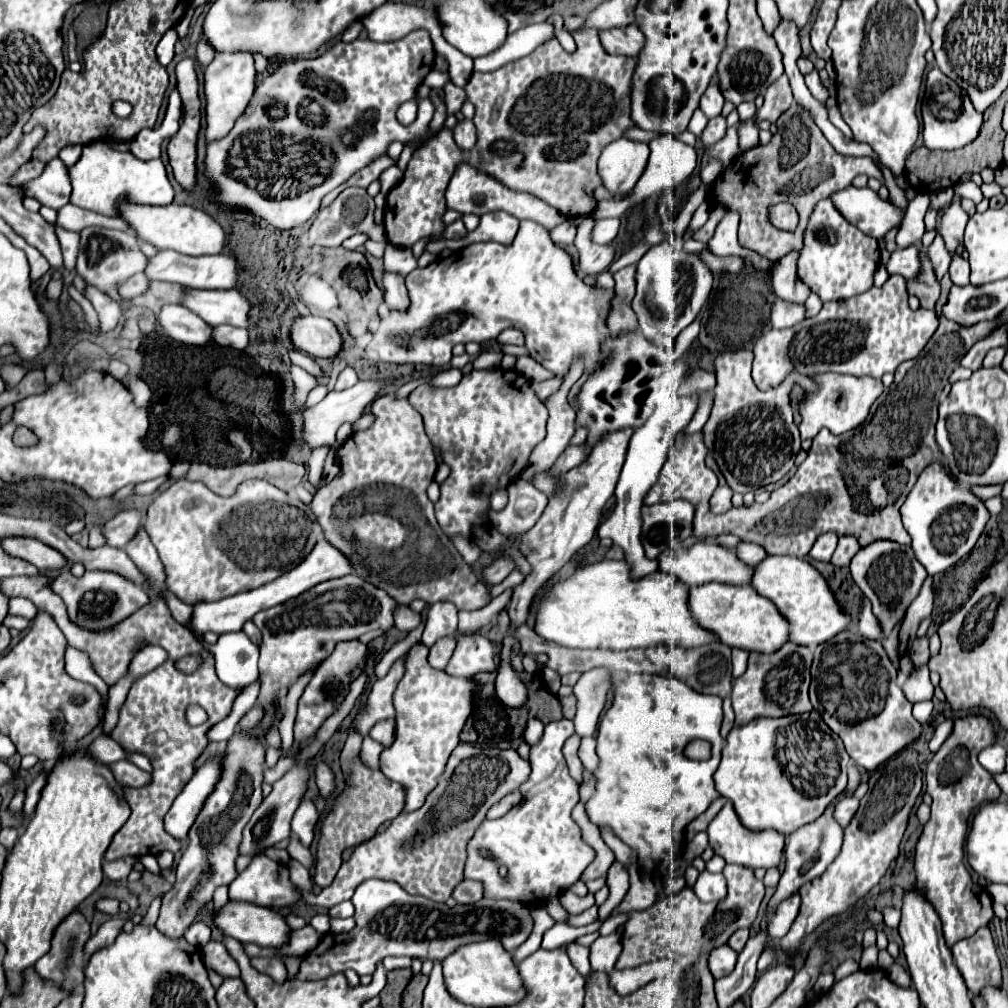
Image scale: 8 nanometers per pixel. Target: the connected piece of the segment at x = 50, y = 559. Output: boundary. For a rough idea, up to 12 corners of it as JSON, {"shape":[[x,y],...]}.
{"shape":[[7,537],[7,553],[43,573],[59,571],[67,559],[37,539]]}

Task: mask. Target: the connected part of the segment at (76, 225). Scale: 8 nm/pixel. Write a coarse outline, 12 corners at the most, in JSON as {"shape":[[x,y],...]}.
{"shape":[[67,203],[57,211],[57,225],[81,231],[89,225],[131,231],[123,219],[103,217]]}

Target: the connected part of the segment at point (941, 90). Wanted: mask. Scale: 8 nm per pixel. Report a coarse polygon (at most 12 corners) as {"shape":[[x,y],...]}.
{"shape":[[937,67],[927,73],[923,139],[931,151],[975,141],[983,115]]}

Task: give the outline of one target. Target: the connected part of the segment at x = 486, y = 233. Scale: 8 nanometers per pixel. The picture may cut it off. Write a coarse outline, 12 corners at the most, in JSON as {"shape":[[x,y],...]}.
{"shape":[[485,213],[465,239],[445,241],[453,251],[479,241],[511,243],[519,219],[509,213]]}

